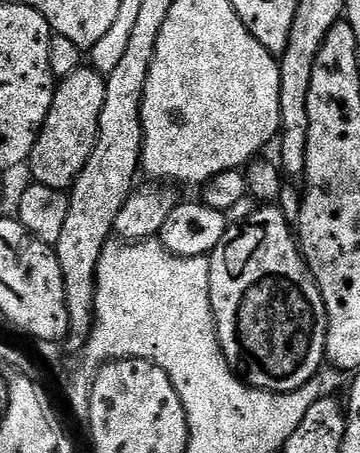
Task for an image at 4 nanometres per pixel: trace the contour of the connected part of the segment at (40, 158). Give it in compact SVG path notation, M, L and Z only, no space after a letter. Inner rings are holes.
M81 68L59 79L50 112L26 163L27 169L32 169L31 181L35 185L67 191L76 183L82 168L86 168L86 160L90 160L90 152L94 152L102 104L106 104L105 75L91 68Z

